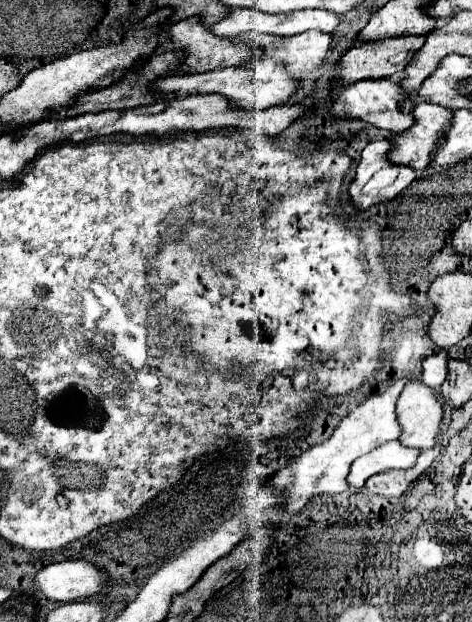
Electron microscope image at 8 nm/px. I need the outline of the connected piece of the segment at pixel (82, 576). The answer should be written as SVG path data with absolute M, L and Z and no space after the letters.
M63 561L41 569L33 585L51 601L79 601L101 591L105 573L87 561Z

